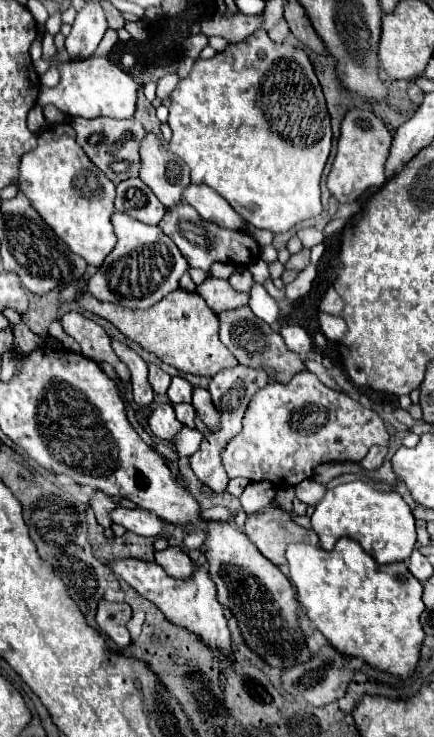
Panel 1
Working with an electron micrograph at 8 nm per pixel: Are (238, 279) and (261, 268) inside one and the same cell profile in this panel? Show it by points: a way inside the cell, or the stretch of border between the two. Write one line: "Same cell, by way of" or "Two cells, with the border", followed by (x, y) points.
Two cells, with the border (247, 267), (248, 271), (250, 271), (250, 273), (254, 276), (255, 280)

